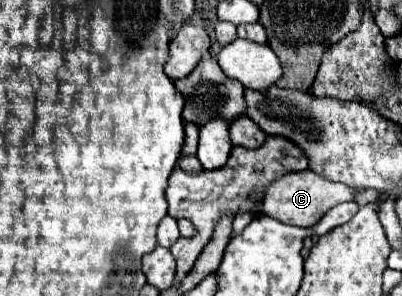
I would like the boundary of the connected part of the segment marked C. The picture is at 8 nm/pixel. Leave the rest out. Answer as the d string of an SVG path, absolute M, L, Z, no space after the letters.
M306 169L306 171L296 171L296 173L286 173L284 177L272 181L272 185L266 189L264 195L264 207L262 211L282 223L288 225L300 225L300 227L312 227L316 225L322 215L332 209L338 203L344 201L352 201L352 189L344 183L334 183L328 181L324 177L320 177L318 173Z

